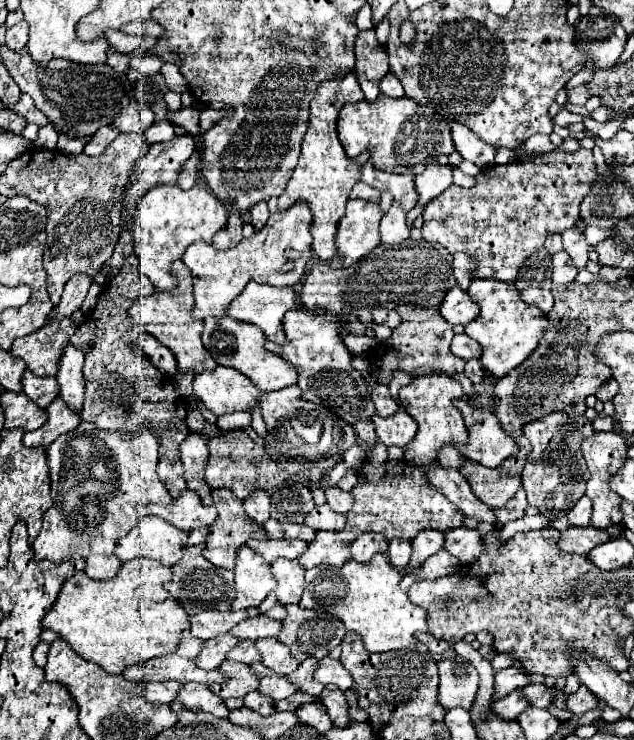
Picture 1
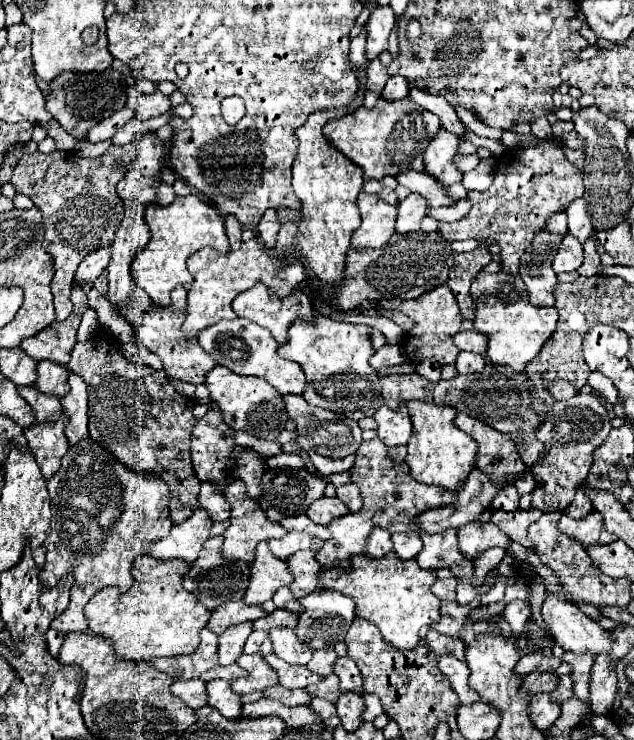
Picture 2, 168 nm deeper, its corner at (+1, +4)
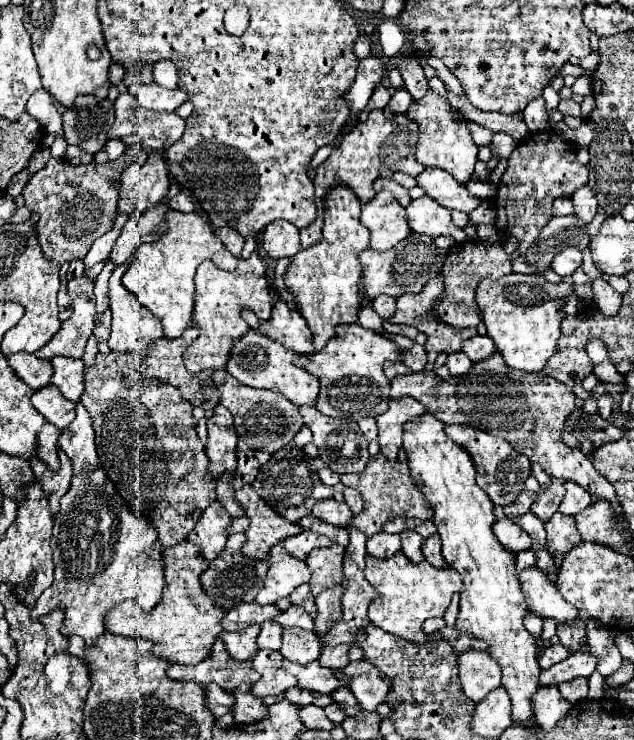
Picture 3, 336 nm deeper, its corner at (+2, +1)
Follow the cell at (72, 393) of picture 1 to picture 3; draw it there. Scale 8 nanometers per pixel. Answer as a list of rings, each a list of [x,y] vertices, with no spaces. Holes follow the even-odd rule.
[[[82,403],[76,405],[76,419],[62,431],[58,439],[58,447],[74,463],[74,473],[82,473],[86,467],[94,467],[94,469],[100,467],[92,421]]]

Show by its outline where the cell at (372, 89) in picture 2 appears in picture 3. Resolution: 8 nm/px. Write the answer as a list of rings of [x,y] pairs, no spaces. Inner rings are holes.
[[[378,85],[376,91],[374,91],[374,95],[370,97],[366,109],[360,113],[360,121],[366,121],[370,111],[374,111],[374,109],[384,109],[384,107],[388,105],[388,101],[390,101],[390,93],[388,93],[388,89],[386,89],[384,85]]]

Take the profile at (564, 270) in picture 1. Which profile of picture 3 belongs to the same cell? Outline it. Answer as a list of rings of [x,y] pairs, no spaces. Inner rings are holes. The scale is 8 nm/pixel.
[[[566,247],[562,249],[550,263],[552,271],[558,273],[560,277],[566,277],[566,275],[572,275],[578,267],[582,265],[582,253],[576,249],[576,247]]]

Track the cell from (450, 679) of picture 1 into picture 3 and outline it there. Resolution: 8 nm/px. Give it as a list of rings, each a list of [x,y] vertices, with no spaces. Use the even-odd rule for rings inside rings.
[[[466,651],[458,657],[460,665],[460,681],[466,697],[472,701],[482,701],[492,689],[500,687],[500,665],[482,651]]]

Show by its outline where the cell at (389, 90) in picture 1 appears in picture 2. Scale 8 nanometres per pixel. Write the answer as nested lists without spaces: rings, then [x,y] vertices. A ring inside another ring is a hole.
[[[391,76],[389,82],[385,84],[381,96],[383,96],[385,100],[401,100],[401,98],[405,98],[407,94],[409,94],[409,84],[407,84],[407,80],[405,80],[403,76]]]

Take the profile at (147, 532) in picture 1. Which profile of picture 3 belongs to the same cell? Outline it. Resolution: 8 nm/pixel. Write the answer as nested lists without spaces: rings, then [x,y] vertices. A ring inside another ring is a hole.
[[[214,501],[198,519],[196,527],[190,531],[188,541],[198,543],[202,547],[202,555],[208,561],[214,561],[224,549],[228,539],[228,527],[232,525],[232,517],[224,509],[222,503]]]

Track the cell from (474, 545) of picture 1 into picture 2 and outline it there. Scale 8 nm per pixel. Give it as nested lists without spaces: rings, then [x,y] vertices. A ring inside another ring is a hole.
[[[469,522],[461,528],[457,528],[457,540],[459,540],[459,550],[465,554],[469,560],[477,560],[487,548],[499,546],[499,548],[509,548],[509,536],[503,534],[493,522]]]

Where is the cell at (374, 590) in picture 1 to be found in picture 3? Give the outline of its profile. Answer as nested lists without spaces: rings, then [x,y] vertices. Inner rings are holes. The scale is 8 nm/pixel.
[[[400,551],[388,559],[376,559],[372,555],[366,555],[364,577],[380,593],[380,597],[370,603],[370,621],[376,627],[412,643],[424,643],[426,635],[422,631],[422,623],[428,617],[444,617],[452,595],[464,591],[462,579],[454,569],[436,569],[428,565],[428,561],[412,563]]]

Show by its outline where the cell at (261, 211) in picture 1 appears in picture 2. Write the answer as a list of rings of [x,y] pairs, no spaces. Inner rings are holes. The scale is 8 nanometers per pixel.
[[[265,210],[263,218],[261,218],[259,226],[257,226],[257,232],[259,232],[261,242],[263,242],[267,248],[273,248],[273,246],[275,246],[277,230],[279,230],[279,220],[277,220],[275,210]]]

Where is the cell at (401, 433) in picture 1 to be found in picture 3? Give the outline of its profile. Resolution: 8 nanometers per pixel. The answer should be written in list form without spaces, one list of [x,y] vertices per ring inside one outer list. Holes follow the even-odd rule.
[[[402,397],[402,399],[392,399],[390,407],[386,413],[378,415],[378,443],[380,443],[380,453],[388,459],[396,459],[398,451],[402,449],[402,433],[404,425],[420,413],[426,413],[428,409],[422,407],[412,397]]]

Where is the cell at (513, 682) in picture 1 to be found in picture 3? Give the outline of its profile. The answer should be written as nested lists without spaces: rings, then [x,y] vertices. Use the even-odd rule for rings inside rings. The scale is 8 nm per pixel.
[[[552,645],[552,647],[546,647],[542,649],[540,657],[538,657],[538,663],[542,669],[550,669],[550,665],[556,665],[560,661],[564,661],[566,657],[570,657],[570,651],[562,645]]]

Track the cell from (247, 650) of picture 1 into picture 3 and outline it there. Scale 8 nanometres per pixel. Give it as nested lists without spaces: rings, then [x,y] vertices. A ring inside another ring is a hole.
[[[276,621],[262,623],[262,631],[260,631],[260,637],[258,637],[258,645],[262,649],[280,651],[280,639],[282,639],[282,627],[276,625]]]

